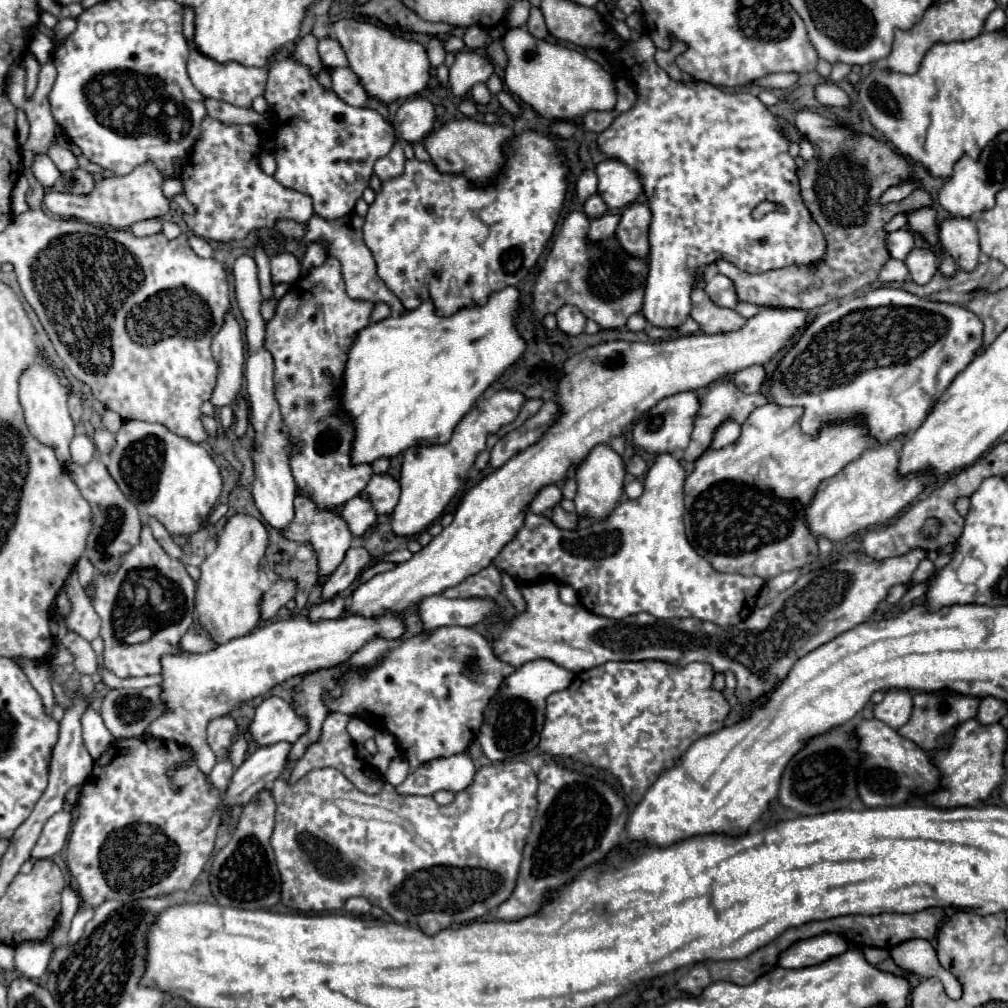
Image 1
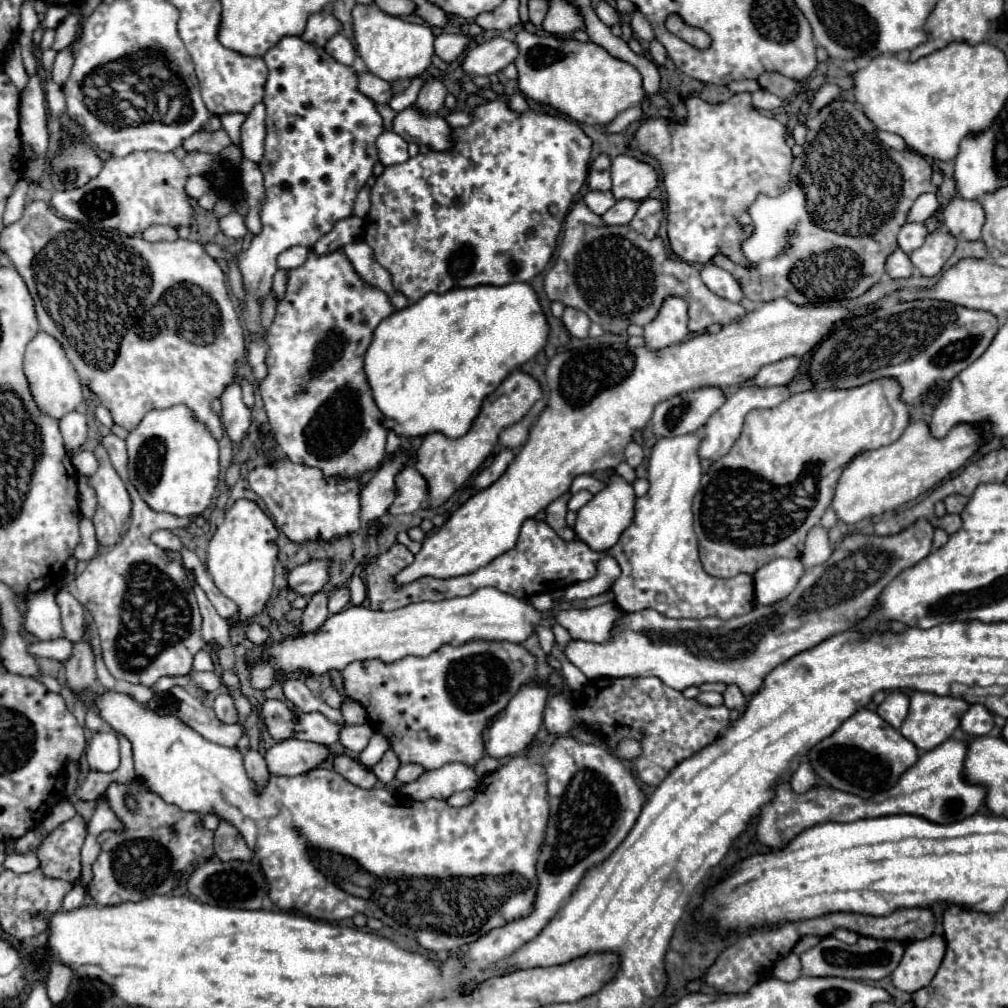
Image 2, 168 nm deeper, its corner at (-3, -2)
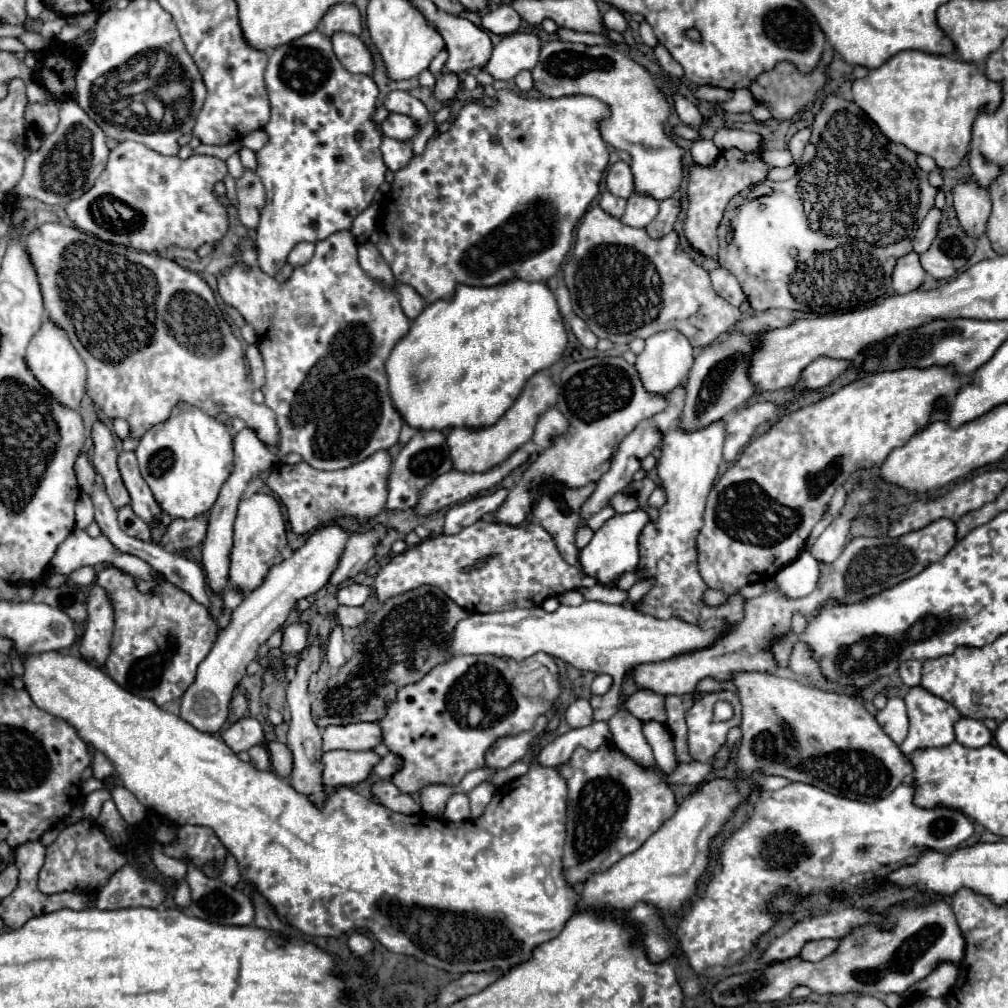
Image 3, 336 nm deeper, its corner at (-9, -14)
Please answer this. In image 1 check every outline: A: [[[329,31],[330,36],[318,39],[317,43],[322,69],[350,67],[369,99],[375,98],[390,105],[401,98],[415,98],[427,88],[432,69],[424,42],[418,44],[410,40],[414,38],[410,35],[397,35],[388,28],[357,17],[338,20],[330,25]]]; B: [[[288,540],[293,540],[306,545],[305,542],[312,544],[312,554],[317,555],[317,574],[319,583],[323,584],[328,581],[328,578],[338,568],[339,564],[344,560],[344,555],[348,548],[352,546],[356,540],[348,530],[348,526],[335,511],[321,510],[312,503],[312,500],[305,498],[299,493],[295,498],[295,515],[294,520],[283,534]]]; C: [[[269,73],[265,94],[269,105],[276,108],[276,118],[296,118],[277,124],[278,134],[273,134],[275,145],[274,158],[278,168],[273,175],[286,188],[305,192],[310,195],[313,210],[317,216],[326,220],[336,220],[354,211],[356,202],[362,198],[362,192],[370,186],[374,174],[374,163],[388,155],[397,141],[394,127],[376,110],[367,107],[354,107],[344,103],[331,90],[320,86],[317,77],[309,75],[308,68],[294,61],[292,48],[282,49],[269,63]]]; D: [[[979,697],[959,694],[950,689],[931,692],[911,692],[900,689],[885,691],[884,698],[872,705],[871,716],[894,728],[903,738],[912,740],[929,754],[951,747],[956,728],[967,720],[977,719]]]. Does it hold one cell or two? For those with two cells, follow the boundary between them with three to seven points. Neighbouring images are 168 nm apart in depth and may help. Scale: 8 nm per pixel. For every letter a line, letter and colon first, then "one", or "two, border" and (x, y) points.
A: two, border (330, 36), (339, 43), (346, 58), (347, 66)
B: one
C: one
D: two, border (912, 692), (911, 713), (907, 721), (897, 730)

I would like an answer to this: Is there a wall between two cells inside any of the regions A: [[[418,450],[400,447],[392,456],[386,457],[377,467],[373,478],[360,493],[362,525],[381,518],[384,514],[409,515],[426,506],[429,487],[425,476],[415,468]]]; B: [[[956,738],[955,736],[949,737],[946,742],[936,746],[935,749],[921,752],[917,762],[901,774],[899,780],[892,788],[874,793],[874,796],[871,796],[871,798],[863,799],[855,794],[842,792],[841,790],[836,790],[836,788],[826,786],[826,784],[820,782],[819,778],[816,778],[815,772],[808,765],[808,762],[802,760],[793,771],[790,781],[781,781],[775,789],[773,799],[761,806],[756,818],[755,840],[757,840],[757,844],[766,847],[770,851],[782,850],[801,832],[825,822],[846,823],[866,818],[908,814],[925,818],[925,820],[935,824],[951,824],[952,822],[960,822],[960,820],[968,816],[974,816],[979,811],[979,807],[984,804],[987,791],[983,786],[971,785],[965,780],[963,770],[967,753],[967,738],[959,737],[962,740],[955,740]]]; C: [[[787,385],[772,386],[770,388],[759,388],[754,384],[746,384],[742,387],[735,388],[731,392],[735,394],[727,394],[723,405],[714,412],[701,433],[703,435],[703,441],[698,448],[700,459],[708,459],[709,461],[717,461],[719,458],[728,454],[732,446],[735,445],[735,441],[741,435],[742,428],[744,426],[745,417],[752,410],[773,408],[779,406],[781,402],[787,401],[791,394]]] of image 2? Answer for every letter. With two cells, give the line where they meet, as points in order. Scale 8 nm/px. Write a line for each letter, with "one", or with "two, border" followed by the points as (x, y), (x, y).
A: two, border (412, 464), (408, 464), (397, 475), (395, 479), (397, 493), (387, 510), (388, 512)
B: two, border (790, 781), (791, 788), (798, 792), (802, 792), (821, 782)
C: one

